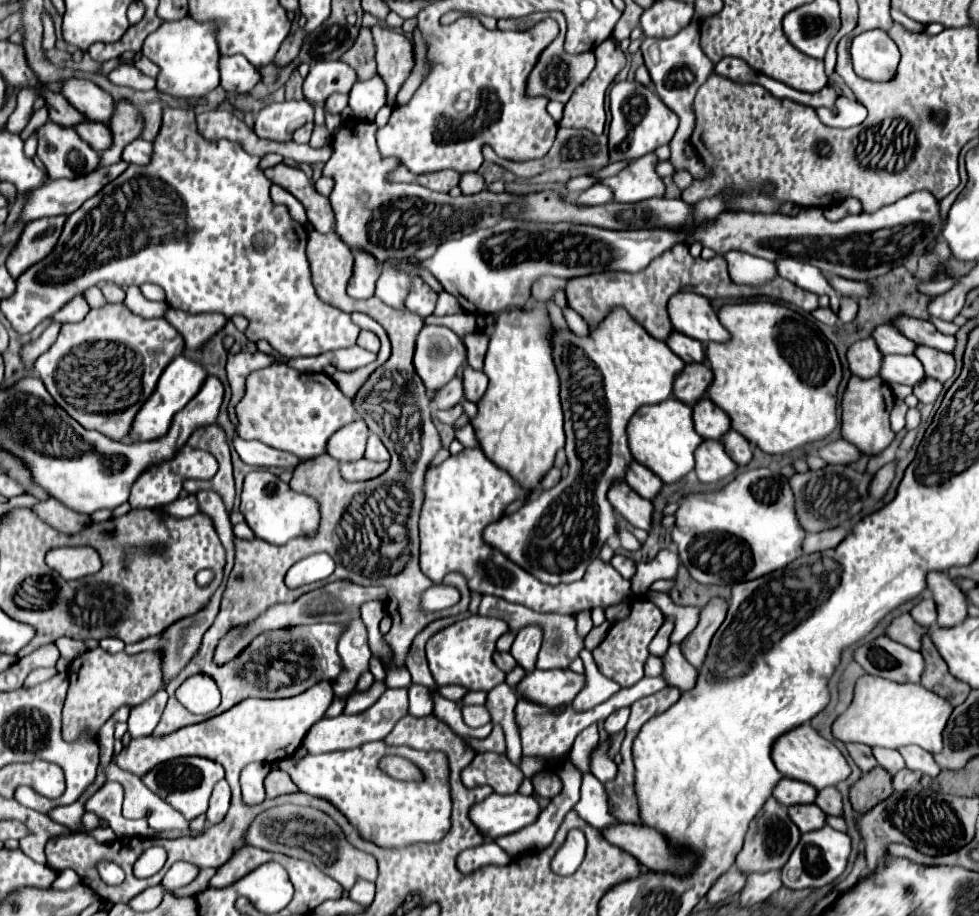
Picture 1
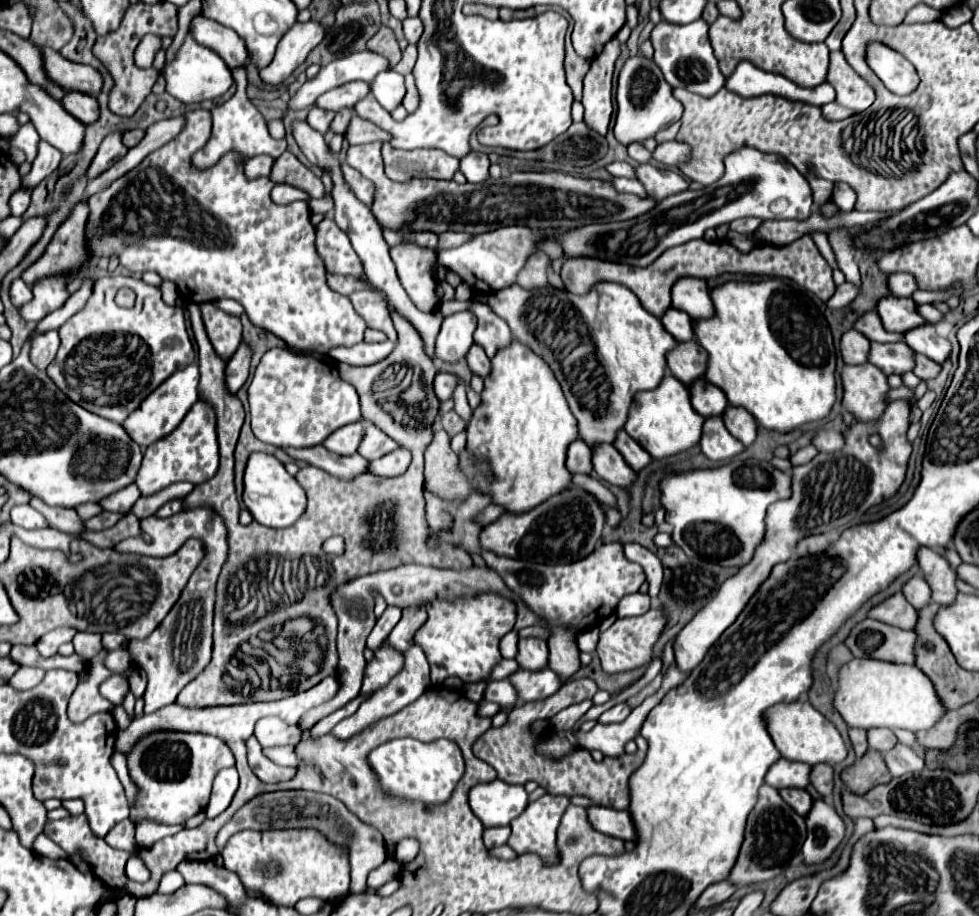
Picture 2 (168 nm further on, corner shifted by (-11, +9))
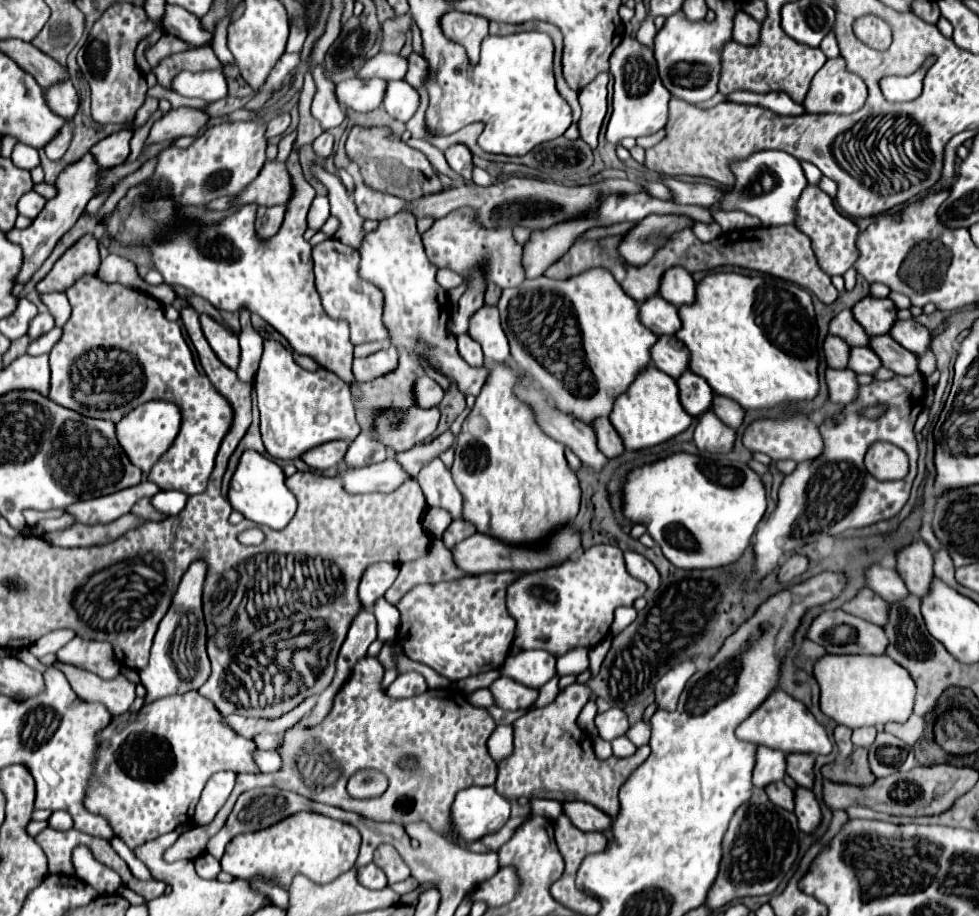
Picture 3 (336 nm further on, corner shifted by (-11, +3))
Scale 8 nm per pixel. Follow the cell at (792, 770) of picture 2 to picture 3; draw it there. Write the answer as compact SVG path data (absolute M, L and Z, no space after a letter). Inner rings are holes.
M759 747L759 761L753 775L755 787L767 787L771 783L783 781L785 775L787 775L787 759L783 751L771 751L769 747Z

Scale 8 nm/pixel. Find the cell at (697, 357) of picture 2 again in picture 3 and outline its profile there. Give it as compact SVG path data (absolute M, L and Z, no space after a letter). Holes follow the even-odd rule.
M667 335L659 337L655 347L651 349L651 359L655 367L659 367L659 371L667 373L673 379L679 379L689 369L687 347L677 337L675 339L667 339Z

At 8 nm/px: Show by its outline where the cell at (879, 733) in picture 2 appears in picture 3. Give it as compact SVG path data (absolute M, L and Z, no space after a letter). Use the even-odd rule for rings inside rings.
M859 727L853 731L853 745L869 749L875 743L875 737L877 737L875 727Z

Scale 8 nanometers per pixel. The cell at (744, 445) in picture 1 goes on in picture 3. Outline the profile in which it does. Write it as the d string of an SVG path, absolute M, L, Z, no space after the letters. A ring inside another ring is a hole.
M715 397L713 399L713 413L731 429L739 429L743 423L743 409L739 407L739 403L735 403L733 399L727 397Z

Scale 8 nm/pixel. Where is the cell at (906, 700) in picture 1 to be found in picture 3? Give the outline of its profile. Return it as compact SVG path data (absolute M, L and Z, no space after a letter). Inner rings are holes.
M825 655L821 663L815 665L815 679L821 685L821 711L835 719L839 725L847 725L851 729L857 727L883 727L885 723L905 723L913 713L917 685L907 669L899 667L891 657L873 657L873 655Z

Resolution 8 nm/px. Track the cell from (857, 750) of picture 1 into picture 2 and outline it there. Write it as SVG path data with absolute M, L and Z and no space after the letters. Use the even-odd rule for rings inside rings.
M849 729L849 739L851 739L855 755L861 757L867 751L867 733L865 733L865 729Z

